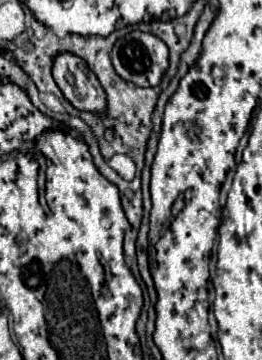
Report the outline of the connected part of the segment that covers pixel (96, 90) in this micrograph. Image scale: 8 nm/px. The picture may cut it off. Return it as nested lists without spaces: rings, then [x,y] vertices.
[[[58,54],[54,60],[54,78],[66,100],[76,110],[88,110],[98,116],[106,112],[106,92],[98,78],[74,54]]]

